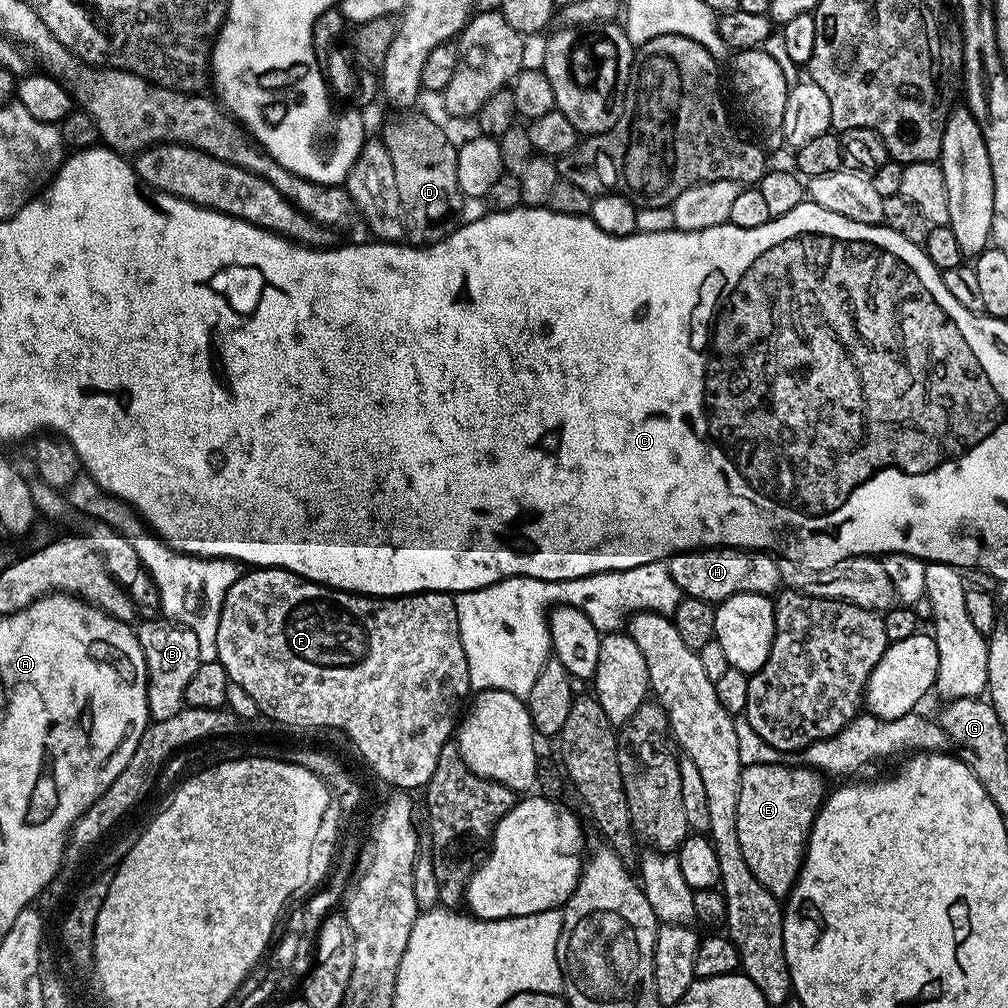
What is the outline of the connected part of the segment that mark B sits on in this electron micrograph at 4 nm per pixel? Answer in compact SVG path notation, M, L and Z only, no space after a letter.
M167 618L159 619L148 620L135 629L138 642L144 647L144 661L148 667L148 715L152 720L174 718L174 714L185 707L186 686L202 662L194 630L183 628Z

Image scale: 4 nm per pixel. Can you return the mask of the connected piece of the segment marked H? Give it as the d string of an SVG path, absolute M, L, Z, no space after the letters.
M709 546L699 550L675 552L668 557L666 563L670 578L674 578L685 597L719 602L734 594L762 594L771 597L781 587L780 568L775 559L777 560L775 555L764 550Z

